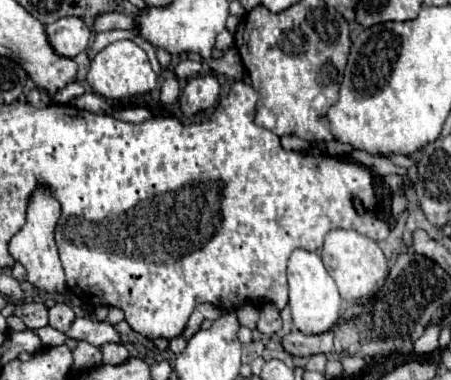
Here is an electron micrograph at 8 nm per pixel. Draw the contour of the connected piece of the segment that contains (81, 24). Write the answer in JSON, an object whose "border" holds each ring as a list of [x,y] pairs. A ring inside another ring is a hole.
{"border":[[[63,17],[45,27],[55,51],[63,57],[77,57],[89,45],[89,25],[81,17]]]}

